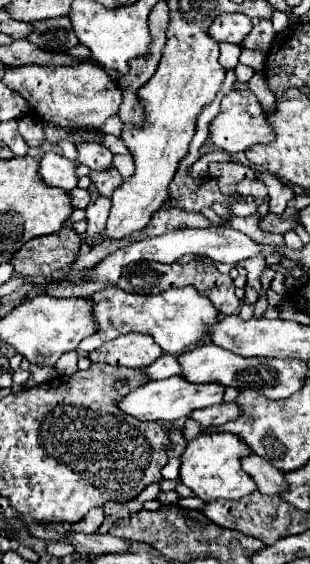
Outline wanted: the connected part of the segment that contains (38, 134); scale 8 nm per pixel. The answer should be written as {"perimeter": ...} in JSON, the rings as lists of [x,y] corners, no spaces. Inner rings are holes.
{"perimeter":[[[22,116],[18,118],[18,128],[22,138],[30,144],[30,146],[40,146],[44,142],[44,132],[42,132],[42,124],[32,118],[32,116]]]}

